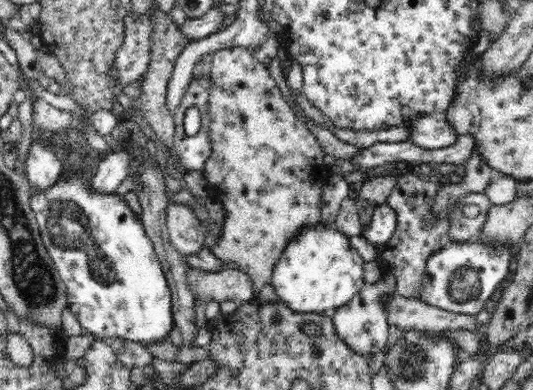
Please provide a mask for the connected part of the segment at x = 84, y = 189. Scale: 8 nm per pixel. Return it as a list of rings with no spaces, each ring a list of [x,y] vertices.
[[[76,172],[62,173],[61,177],[45,191],[32,188],[30,208],[34,211],[40,235],[46,250],[66,285],[70,310],[81,328],[101,340],[126,339],[149,344],[170,339],[172,327],[171,290],[158,260],[153,242],[146,235],[138,215],[116,193],[98,193],[84,183]]]

